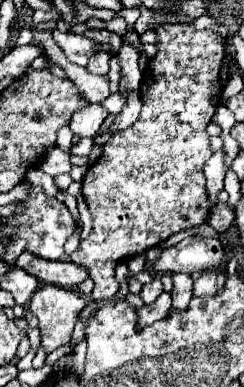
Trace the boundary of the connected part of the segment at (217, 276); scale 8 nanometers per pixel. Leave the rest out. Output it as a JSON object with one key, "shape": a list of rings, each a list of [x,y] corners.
{"shape":[[[206,271],[200,275],[200,279],[194,283],[194,295],[196,297],[212,297],[214,293],[218,293],[224,285],[226,277],[222,273],[216,271]]]}

